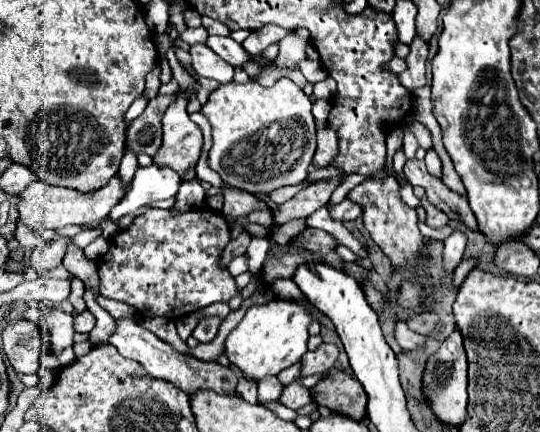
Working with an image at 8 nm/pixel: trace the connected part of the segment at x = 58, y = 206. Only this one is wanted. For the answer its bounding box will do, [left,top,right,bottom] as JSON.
[18,174,126,230]

